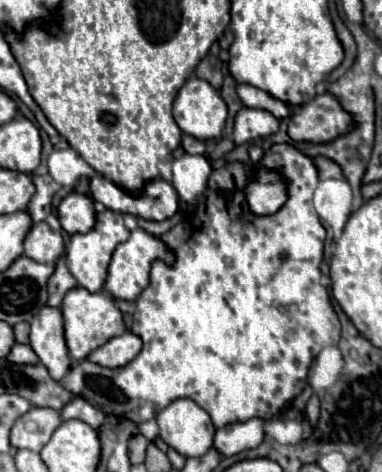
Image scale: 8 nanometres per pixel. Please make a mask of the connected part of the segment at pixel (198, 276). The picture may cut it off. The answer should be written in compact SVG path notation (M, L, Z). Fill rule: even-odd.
M275 145L269 153L265 153L265 157L259 163L263 167L269 167L269 169L281 169L281 173L285 175L285 181L289 183L289 199L281 207L281 211L277 211L271 217L251 215L251 211L247 207L247 201L245 201L245 195L243 195L243 187L249 179L251 165L227 163L223 169L213 171L211 179L209 179L209 187L203 193L203 197L199 199L197 209L193 213L189 213L187 219L183 219L169 233L161 235L161 239L167 243L167 247L171 251L175 251L177 261L175 261L173 267L165 265L163 261L155 261L153 269L151 269L149 287L137 299L137 309L133 313L131 331L136 335L141 335L141 339L143 339L141 353L131 363L127 363L123 367L117 367L117 369L107 369L107 367L101 367L93 361L73 363L69 373L61 379L61 385L65 389L69 389L71 393L75 393L79 397L85 397L93 407L101 409L103 413L111 413L111 415L117 415L117 417L127 417L127 419L133 419L137 423L153 419L165 405L169 405L169 401L175 401L177 397L189 397L189 399L197 401L197 405L201 405L213 417L213 423L217 425L217 429L225 427L225 425L231 425L231 423L245 423L253 417L269 421L279 413L279 409L287 401L291 401L293 397L297 397L303 391L303 387L307 385L307 371L309 371L311 361L317 357L317 353L323 347L337 345L339 343L339 331L341 331L341 325L339 325L337 313L333 309L331 297L329 297L327 289L321 285L321 269L319 267L321 267L321 261L323 261L325 227L321 225L319 215L315 213L315 207L313 207L313 191L315 191L319 179L317 179L317 169L315 169L313 161L309 157L305 157L303 153L299 153L293 145Z

